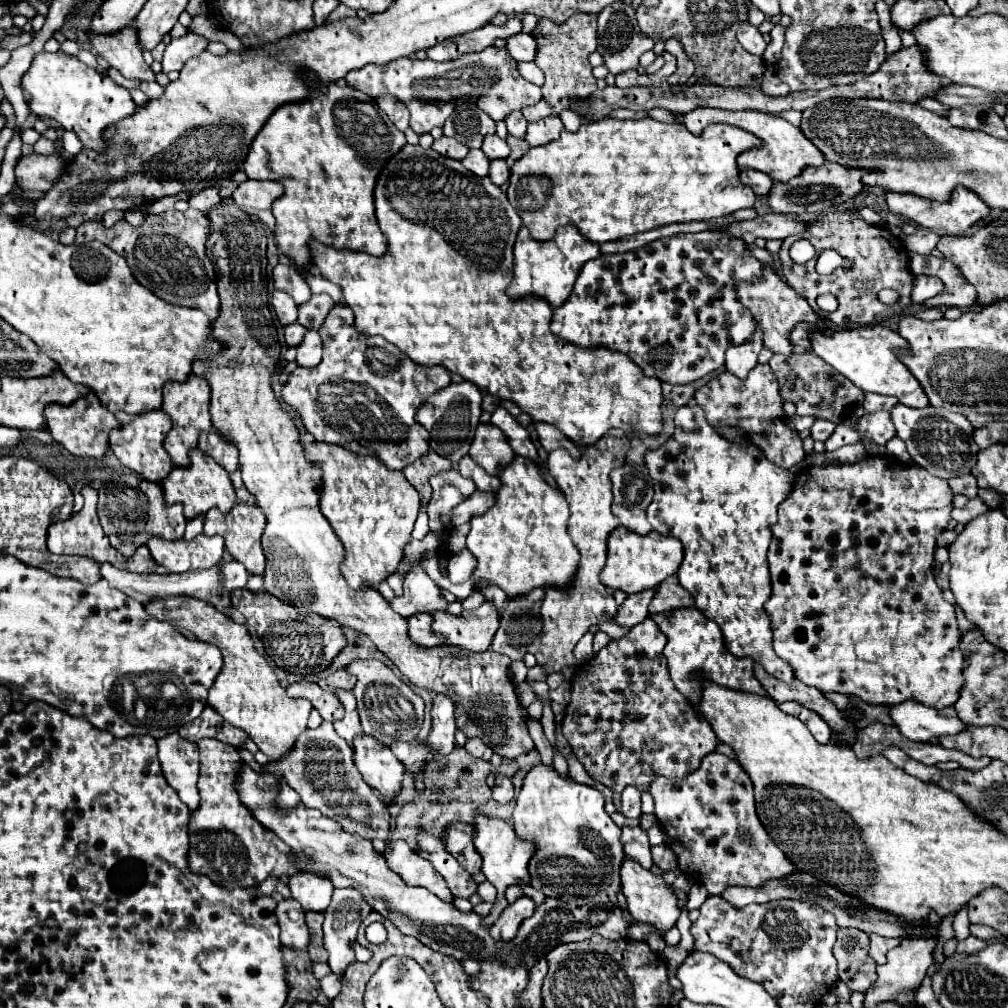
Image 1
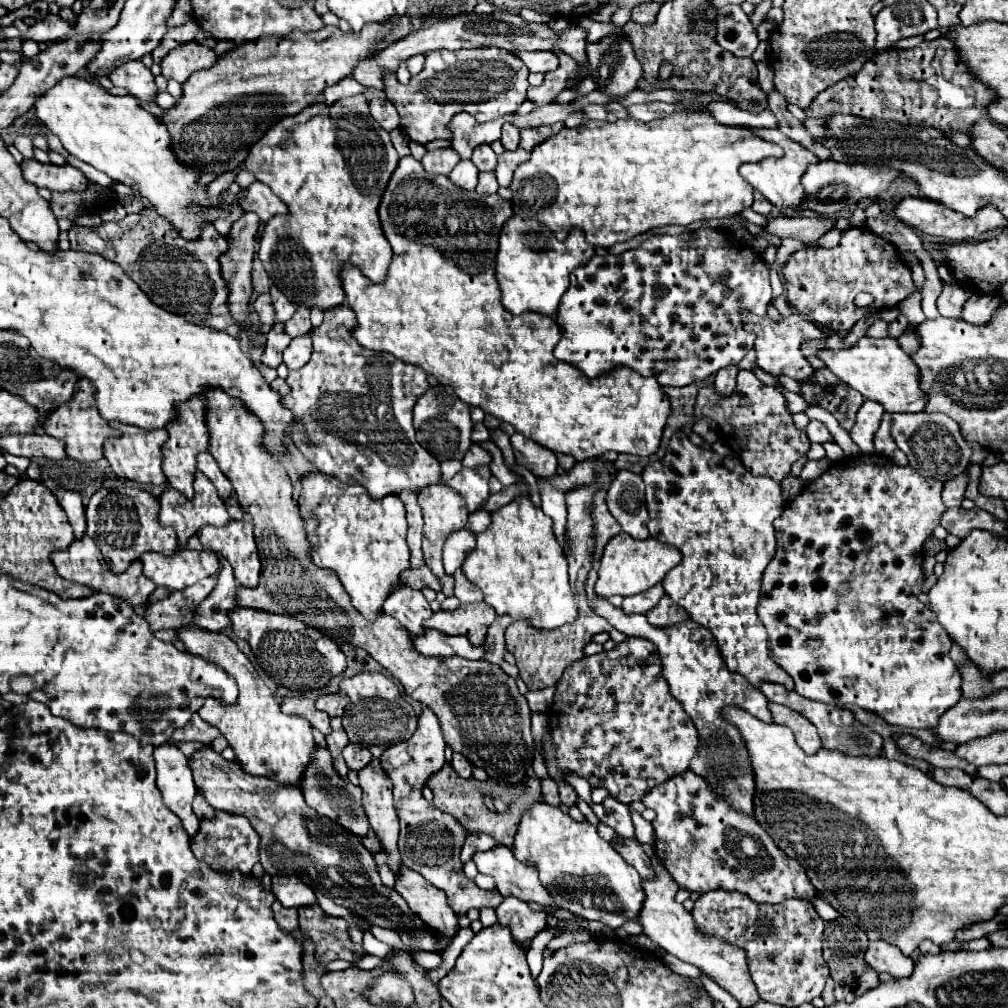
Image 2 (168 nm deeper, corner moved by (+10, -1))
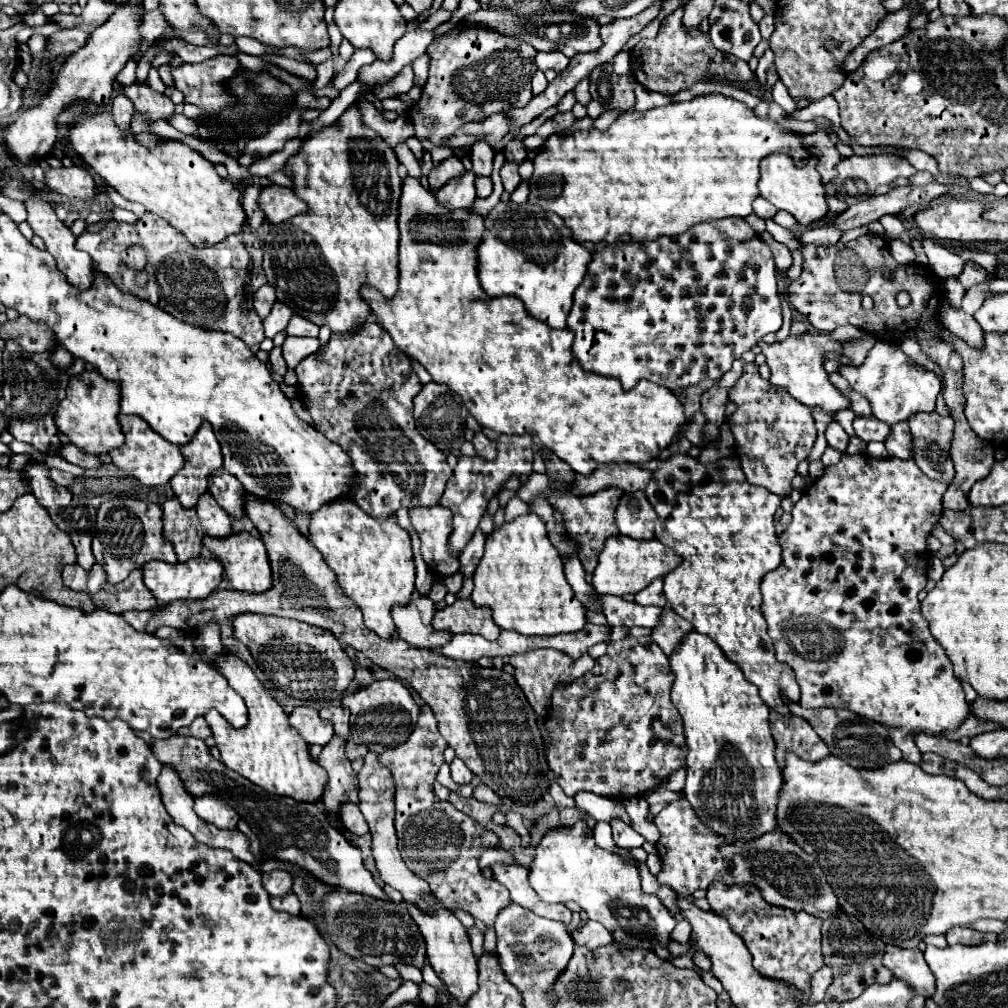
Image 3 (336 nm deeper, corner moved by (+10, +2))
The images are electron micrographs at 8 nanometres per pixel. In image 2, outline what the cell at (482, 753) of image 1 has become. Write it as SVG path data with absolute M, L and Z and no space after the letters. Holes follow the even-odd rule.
M453 753L453 759L451 759L451 767L461 775L461 777L471 777L471 771L473 771L473 765L469 763L469 759L465 759L465 755L461 753Z

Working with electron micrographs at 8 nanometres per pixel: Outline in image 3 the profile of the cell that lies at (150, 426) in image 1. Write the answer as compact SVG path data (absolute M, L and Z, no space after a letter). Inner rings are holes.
M119 416L119 422L121 422L121 430L125 434L125 444L121 448L109 452L111 462L117 468L127 470L133 478L137 478L145 486L167 484L183 468L185 460L183 460L179 448L175 444L169 444L163 436L157 436L145 424L145 420L141 420L139 416Z

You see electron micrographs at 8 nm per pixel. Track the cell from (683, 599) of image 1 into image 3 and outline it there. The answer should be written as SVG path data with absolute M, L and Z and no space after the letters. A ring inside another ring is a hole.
M667 610L661 618L661 624L657 628L653 628L651 638L659 644L659 648L671 656L671 652L675 652L675 646L693 630L693 626L683 620L681 616L677 616L673 610Z

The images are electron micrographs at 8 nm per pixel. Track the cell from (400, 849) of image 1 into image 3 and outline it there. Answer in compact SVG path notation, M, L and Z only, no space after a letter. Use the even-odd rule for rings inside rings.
M427 894L425 896L429 906L433 908L433 912L421 912L415 906L409 906L409 912L413 916L413 920L417 922L425 944L427 944L427 960L431 964L431 968L437 972L437 976L441 978L441 982L447 986L447 990L451 992L451 996L465 1006L469 996L473 996L473 992L477 992L479 984L477 984L477 962L475 956L471 952L471 944L469 944L469 936L463 928L463 924L453 916L451 910L443 908L443 904L433 896Z

